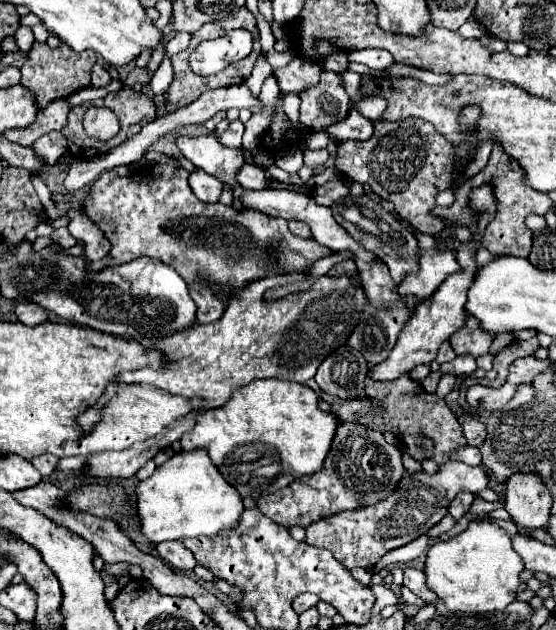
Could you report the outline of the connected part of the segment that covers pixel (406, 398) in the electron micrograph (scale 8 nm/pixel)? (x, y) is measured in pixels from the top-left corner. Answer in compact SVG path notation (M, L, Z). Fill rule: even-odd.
M408 374L390 382L374 381L367 377L365 390L368 398L376 398L376 402L380 402L384 406L384 412L380 414L380 417L375 417L377 420L375 420L374 428L384 430L384 432L388 430L394 436L398 436L402 442L402 448L408 456L414 456L414 458L422 456L416 448L418 432L424 432L426 436L430 436L434 440L436 448L432 452L432 458L438 466L440 466L440 462L450 462L452 452L468 446L462 426L460 426L458 418L450 412L446 402L442 398L438 398L436 394L430 394L424 388L420 388L420 384L416 384ZM394 418L408 418L408 420L394 420Z

